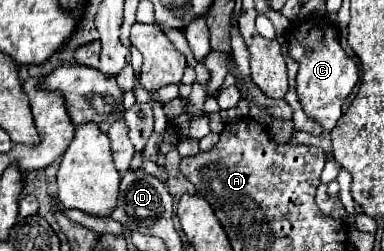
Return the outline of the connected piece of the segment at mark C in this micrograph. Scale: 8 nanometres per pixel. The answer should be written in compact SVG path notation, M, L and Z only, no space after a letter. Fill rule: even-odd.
M309 18L303 24L291 26L287 32L287 46L289 56L299 62L297 96L305 114L317 120L325 132L331 132L341 116L345 98L351 94L359 80L359 70L353 58L349 58L341 48L339 30L327 22L327 18Z

